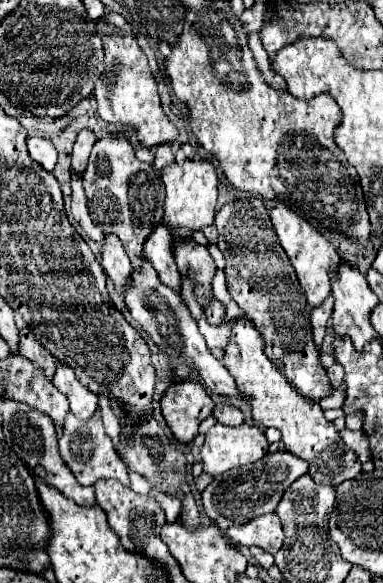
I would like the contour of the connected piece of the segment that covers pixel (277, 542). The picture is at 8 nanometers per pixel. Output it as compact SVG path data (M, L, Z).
M265 514L255 520L249 520L247 524L231 526L225 534L239 546L257 546L271 554L275 554L283 544L283 528L277 514Z

